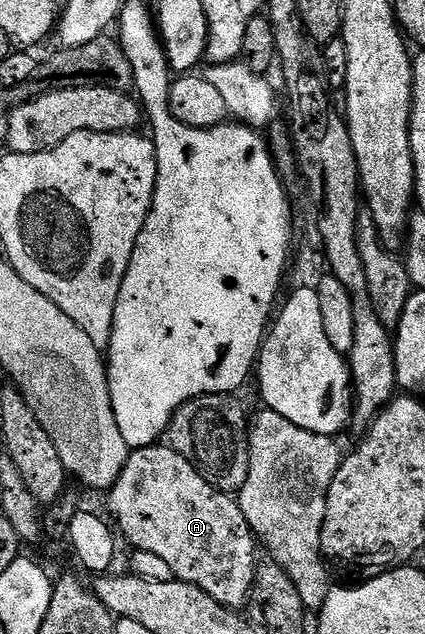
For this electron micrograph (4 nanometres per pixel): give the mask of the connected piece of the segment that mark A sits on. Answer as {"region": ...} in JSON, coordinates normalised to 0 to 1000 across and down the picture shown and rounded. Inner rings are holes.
{"region":[[[365,699],[346,708],[313,710],[292,730],[292,743],[282,743],[282,756],[273,756],[273,762],[256,771],[254,784],[275,839],[285,845],[289,841],[318,860],[322,871],[386,882],[416,915],[471,926],[471,932],[499,938],[499,945],[527,957],[560,964],[586,950],[602,896],[598,839],[574,819],[558,789],[501,771],[466,748],[456,732],[426,721],[414,710],[381,699]]]}

